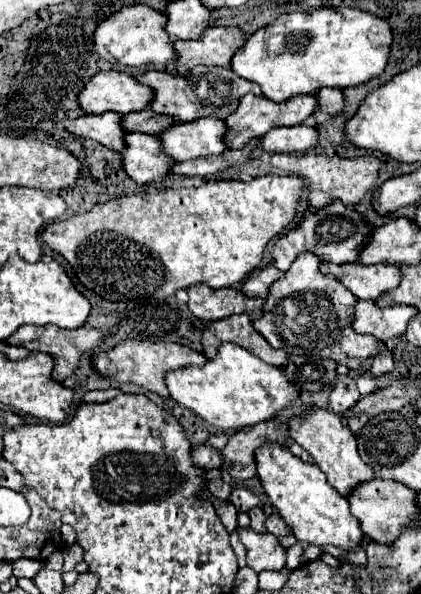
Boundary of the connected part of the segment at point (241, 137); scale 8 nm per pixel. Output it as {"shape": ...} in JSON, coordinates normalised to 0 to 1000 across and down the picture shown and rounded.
{"shape":[[[584,158],[561,189],[546,192],[537,199],[537,212],[542,212],[542,246],[546,249],[580,249],[603,229],[627,229],[641,215],[651,212],[703,212],[717,209],[732,195],[746,192],[746,185],[755,182],[755,172],[746,162],[722,162],[722,165],[694,165],[694,172],[646,172],[637,165],[613,165],[603,158]]]}

